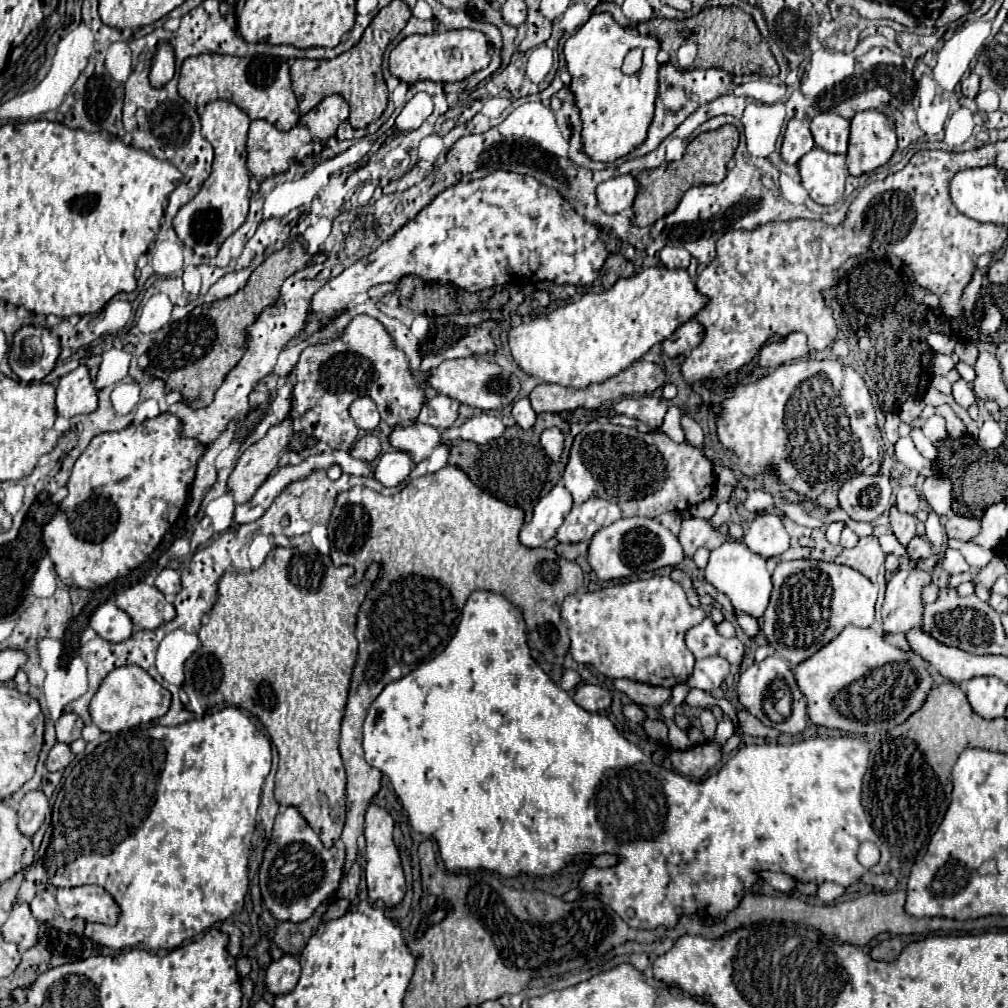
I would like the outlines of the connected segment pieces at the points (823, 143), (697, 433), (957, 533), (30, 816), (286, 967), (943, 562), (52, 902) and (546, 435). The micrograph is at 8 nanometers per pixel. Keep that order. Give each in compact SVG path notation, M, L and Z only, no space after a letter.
M834 111L820 113L812 119L812 135L816 147L828 153L846 153L848 149L848 135L850 135L850 121L840 117Z
M684 411L684 413L682 413L680 423L682 423L682 427L684 427L686 443L690 443L690 445L694 445L694 447L698 447L698 449L700 449L700 447L704 445L704 443L702 443L702 439L704 439L702 427L694 421L694 417L692 417L688 411Z
M950 515L944 527L948 537L956 537L960 541L970 541L976 533L980 533L980 523L976 519L966 519L960 515Z
M30 791L18 805L18 827L26 837L32 837L40 825L44 823L46 815L50 813L50 803L42 791Z
M282 955L266 969L266 985L272 995L290 993L300 979L300 961L296 955Z
M946 549L946 551L942 553L942 559L938 561L938 567L942 567L942 569L948 571L948 573L964 573L964 571L970 571L966 559L964 559L962 553L956 551L956 549Z
M50 891L36 893L36 897L30 901L32 915L34 915L38 921L50 921L50 919L54 919L56 907L58 907L56 897L54 897Z
M556 429L544 431L542 437L540 437L540 443L542 443L544 451L548 453L548 457L552 461L558 461L562 457L562 451L564 451L564 435L562 435L562 431L556 431Z

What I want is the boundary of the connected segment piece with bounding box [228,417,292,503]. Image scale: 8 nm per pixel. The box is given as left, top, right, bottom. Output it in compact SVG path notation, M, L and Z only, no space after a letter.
M292 417L272 427L264 435L264 439L260 439L242 453L228 479L228 489L234 497L234 503L248 503L254 497L258 487L276 469L280 451L290 441L290 435L292 435Z

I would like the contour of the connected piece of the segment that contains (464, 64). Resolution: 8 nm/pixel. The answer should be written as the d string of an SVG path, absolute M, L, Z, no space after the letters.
M474 29L436 31L432 35L408 35L390 53L390 73L412 85L416 81L462 81L468 75L488 67L492 47L484 33Z

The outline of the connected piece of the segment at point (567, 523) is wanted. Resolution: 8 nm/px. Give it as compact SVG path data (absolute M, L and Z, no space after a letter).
M600 497L588 499L584 505L576 505L572 513L564 519L562 527L556 533L560 543L578 543L590 541L596 531L612 525L622 517L622 511L616 503L610 503Z

